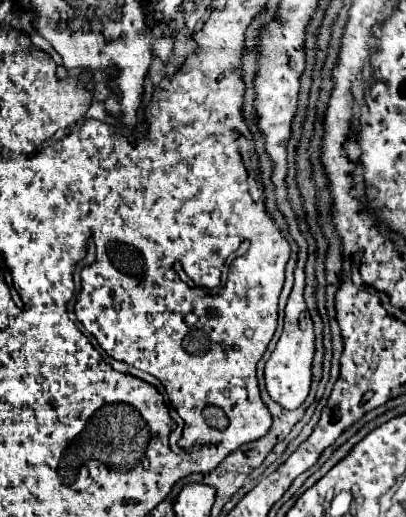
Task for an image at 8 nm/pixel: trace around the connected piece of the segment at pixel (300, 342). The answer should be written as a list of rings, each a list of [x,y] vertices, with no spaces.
[[[302,247],[296,269],[294,269],[294,287],[292,287],[292,293],[290,293],[286,309],[284,309],[286,311],[284,313],[284,331],[278,339],[278,345],[276,345],[274,353],[270,355],[270,359],[266,361],[266,367],[264,367],[266,391],[284,409],[300,407],[300,403],[308,395],[310,379],[312,379],[310,363],[312,363],[312,355],[314,355],[314,329],[312,329],[312,321],[310,321],[310,315],[306,311],[306,305],[304,305],[304,297],[302,297],[302,291],[304,291],[304,263],[306,263],[306,251]]]

